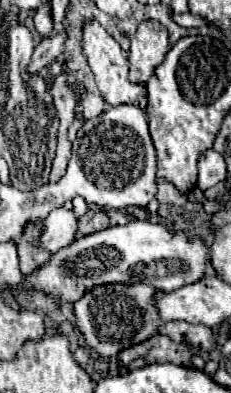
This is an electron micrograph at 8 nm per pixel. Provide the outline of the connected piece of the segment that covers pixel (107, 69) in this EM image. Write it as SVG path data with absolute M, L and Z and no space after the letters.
M89 22L85 24L83 28L83 52L89 60L89 66L93 70L93 76L95 76L95 82L99 86L99 92L103 94L105 102L111 104L111 106L119 106L119 104L135 104L135 106L141 106L141 100L145 98L147 90L145 90L145 84L135 84L127 78L129 74L129 62L127 62L127 56L123 54L121 46L115 42L115 38L111 34L107 34L99 22Z

